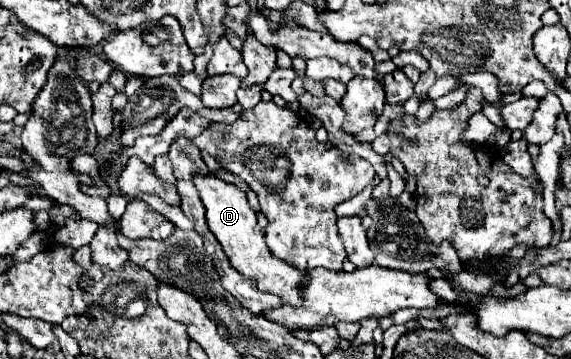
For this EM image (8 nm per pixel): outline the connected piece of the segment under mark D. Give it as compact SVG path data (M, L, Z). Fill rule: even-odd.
M213 175L195 177L195 187L201 195L201 201L207 209L207 225L209 231L215 235L215 239L221 243L223 253L227 255L229 263L245 277L255 279L257 287L265 293L271 293L275 297L279 297L283 303L289 303L293 307L301 305L301 289L303 285L307 285L307 277L303 271L289 267L285 261L273 257L269 253L269 247L265 245L265 235L261 231L261 227L257 225L257 215L251 209L245 193L231 183L225 183Z

